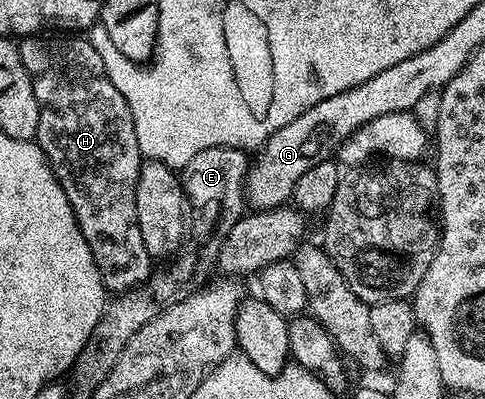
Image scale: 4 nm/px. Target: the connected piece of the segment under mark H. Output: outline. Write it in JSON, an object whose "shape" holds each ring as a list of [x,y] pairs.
{"shape":[[[78,34],[42,35],[23,36],[17,41],[18,53],[28,70],[34,97],[38,103],[38,134],[36,143],[41,146],[42,153],[46,155],[46,160],[50,163],[50,168],[54,171],[54,177],[60,182],[64,194],[68,194],[68,202],[72,206],[72,210],[76,214],[76,222],[92,250],[92,258],[100,270],[100,278],[102,279],[103,286],[106,287],[107,293],[121,294],[130,292],[141,285],[145,285],[152,275],[152,267],[150,268],[152,257],[150,257],[148,250],[144,246],[144,238],[140,235],[140,222],[136,216],[136,182],[144,163],[144,157],[136,138],[136,126],[132,122],[132,110],[128,110],[128,102],[124,102],[124,94],[120,94],[120,90],[116,90],[116,86],[112,86],[112,82],[104,70],[104,62],[100,62],[100,54],[96,54],[96,50],[91,46],[89,39],[82,37],[81,40],[78,37],[81,35]]]}

